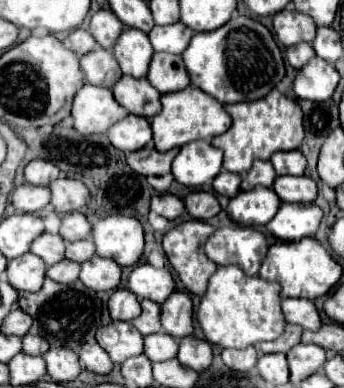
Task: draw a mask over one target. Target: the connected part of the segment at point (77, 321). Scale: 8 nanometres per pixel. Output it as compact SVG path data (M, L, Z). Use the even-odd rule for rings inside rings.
M49 277L43 283L43 289L37 293L21 293L19 307L33 317L33 335L43 335L53 347L67 347L79 351L81 345L95 341L95 333L101 325L101 301L97 293L77 283L57 283Z

